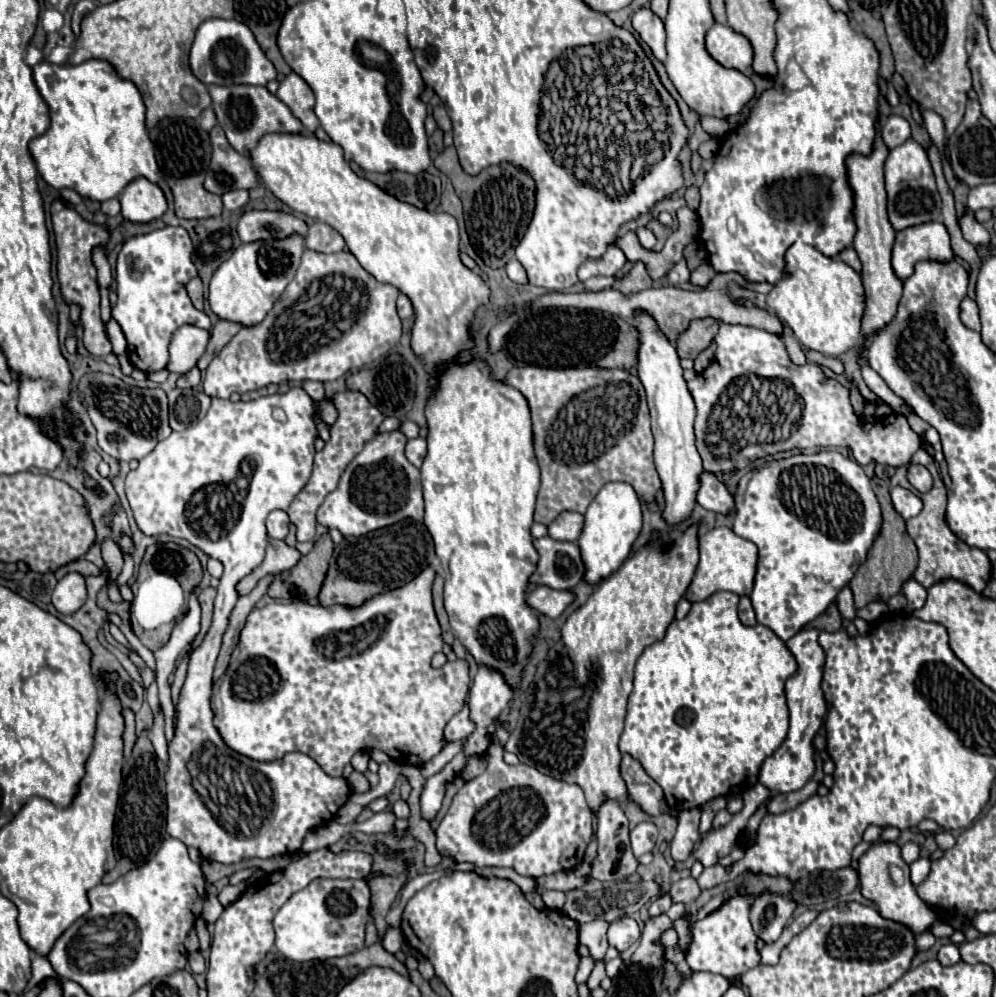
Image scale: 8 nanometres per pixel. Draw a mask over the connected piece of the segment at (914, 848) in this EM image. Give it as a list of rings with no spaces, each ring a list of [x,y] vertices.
[[[906,842],[902,846],[902,858],[906,864],[912,864],[914,860],[918,860],[918,856],[920,856],[920,846],[916,842]]]

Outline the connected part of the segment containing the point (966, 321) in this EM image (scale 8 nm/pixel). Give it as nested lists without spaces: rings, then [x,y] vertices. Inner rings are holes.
[[[964,298],[960,304],[960,320],[964,326],[968,326],[970,330],[980,332],[980,316],[978,316],[978,306],[972,298]]]

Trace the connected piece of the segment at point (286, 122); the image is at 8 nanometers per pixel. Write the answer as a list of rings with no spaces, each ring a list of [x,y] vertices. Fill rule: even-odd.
[[[208,86],[208,92],[212,96],[212,106],[218,118],[218,124],[222,126],[230,146],[238,152],[248,154],[250,148],[268,132],[302,132],[302,124],[298,118],[292,116],[290,108],[282,104],[274,94],[270,94],[264,86]]]

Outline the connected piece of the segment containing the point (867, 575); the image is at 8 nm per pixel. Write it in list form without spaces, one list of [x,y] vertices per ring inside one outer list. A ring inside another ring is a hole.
[[[872,478],[872,488],[880,500],[880,506],[882,506],[882,518],[884,518],[884,524],[882,524],[882,532],[878,536],[878,540],[874,542],[874,546],[870,548],[870,554],[868,554],[868,560],[858,568],[856,576],[852,578],[850,582],[850,588],[854,592],[854,602],[856,602],[856,608],[864,608],[866,604],[870,602],[876,602],[876,600],[882,600],[882,602],[888,602],[890,596],[896,596],[900,590],[902,590],[902,584],[906,580],[912,578],[916,566],[918,566],[918,552],[916,552],[916,546],[912,542],[912,538],[908,536],[906,532],[906,522],[902,516],[898,516],[898,512],[894,510],[894,504],[890,500],[890,490],[888,490],[888,484],[880,478]]]

